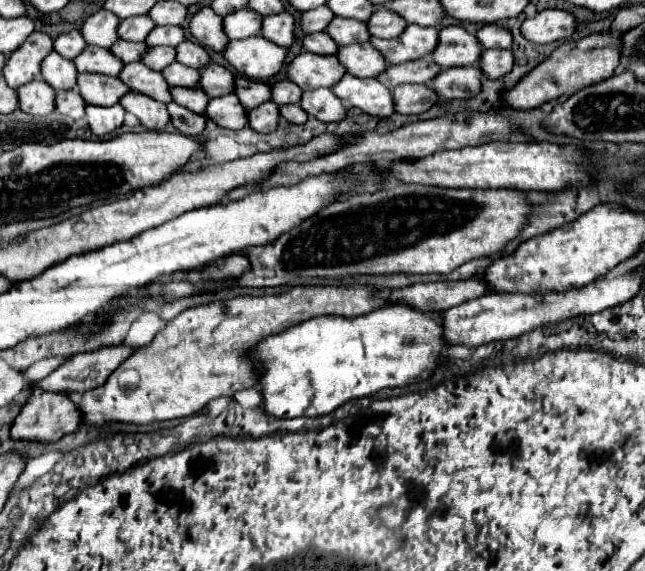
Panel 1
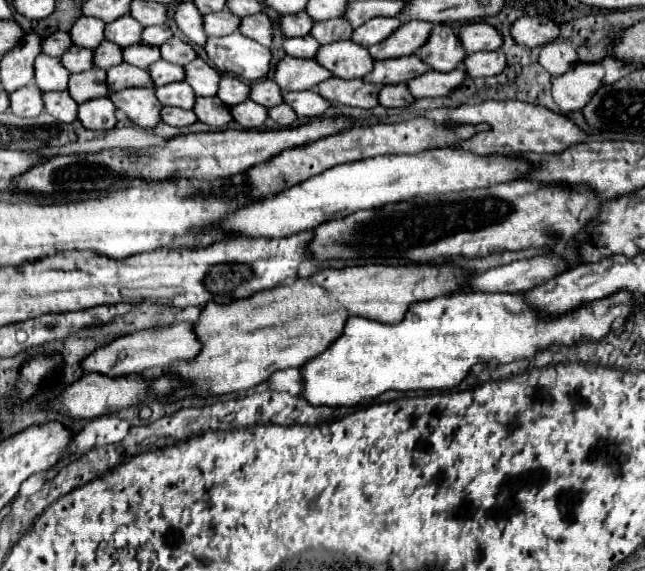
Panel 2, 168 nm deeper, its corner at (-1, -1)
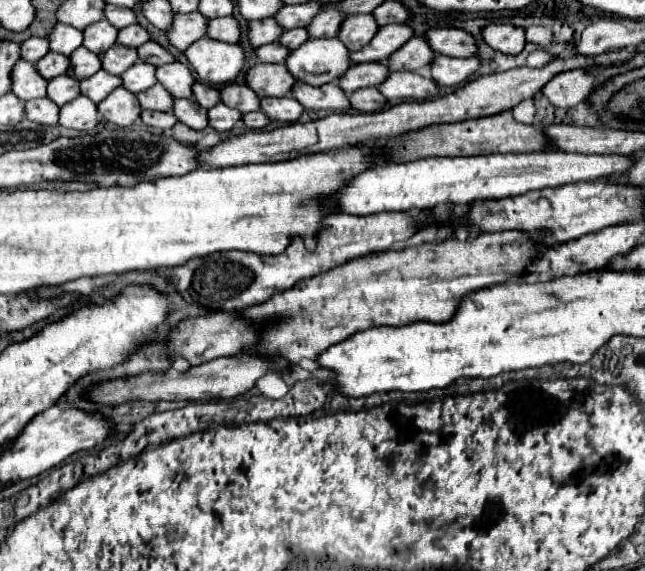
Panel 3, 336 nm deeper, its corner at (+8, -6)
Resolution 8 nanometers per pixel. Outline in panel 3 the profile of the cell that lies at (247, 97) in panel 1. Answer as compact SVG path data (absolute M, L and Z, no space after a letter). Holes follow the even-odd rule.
M196 81L194 87L192 87L192 91L194 91L194 99L196 99L202 107L206 107L206 109L210 109L210 107L216 105L216 103L220 103L220 91L218 91L218 87L214 87L214 85Z

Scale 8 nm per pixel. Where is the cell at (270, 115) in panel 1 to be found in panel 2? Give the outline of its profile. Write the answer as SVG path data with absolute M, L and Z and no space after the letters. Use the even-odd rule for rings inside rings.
M245 100L237 106L233 106L231 110L231 116L233 120L243 126L243 128L249 128L249 130L255 130L255 128L261 128L263 122L267 120L267 110L261 108L259 104L253 104L251 100Z

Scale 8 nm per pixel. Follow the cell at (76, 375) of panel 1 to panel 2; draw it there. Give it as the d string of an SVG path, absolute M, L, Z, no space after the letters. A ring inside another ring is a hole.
M179 322L165 328L139 330L101 346L83 360L85 372L109 372L109 376L125 376L133 372L161 372L181 360L193 360L201 352L201 342L193 330L193 322Z

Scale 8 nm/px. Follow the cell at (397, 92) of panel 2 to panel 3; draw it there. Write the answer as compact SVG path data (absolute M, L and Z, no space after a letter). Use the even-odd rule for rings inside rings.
M358 89L356 93L350 95L350 103L354 109L362 113L372 113L372 111L382 111L388 101L378 89Z

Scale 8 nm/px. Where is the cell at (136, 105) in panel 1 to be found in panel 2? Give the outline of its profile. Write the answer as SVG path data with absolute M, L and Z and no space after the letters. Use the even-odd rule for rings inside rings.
M151 86L125 88L121 92L113 92L109 98L117 110L123 110L131 122L145 130L151 130L161 120L159 112L163 106Z

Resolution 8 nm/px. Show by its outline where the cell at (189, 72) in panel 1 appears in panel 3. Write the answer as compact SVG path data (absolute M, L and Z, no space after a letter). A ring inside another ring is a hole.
M138 61L122 75L122 87L126 87L132 93L140 93L152 85L156 85L156 67Z

